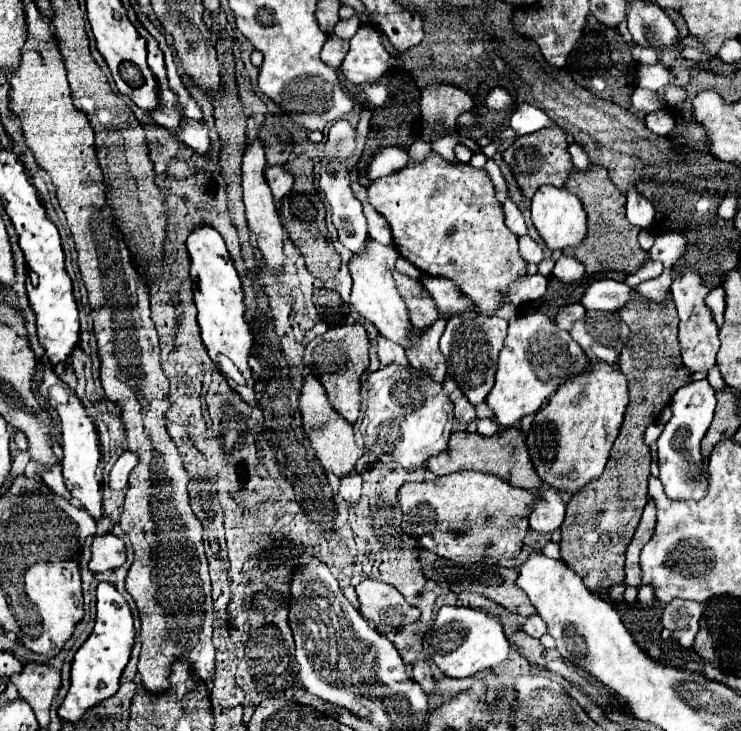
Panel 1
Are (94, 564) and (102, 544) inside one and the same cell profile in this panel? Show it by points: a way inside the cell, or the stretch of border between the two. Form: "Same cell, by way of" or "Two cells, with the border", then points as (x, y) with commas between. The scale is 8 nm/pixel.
Same cell, by way of (98, 555)

